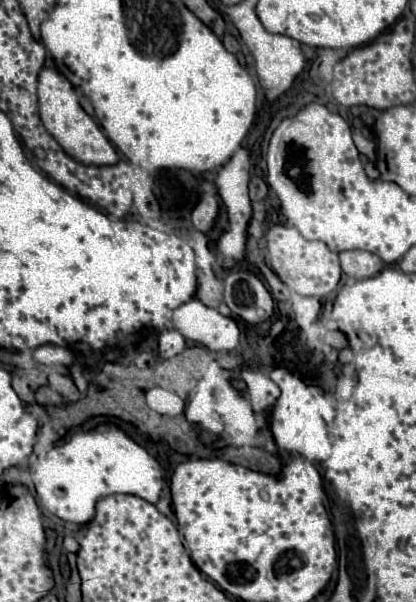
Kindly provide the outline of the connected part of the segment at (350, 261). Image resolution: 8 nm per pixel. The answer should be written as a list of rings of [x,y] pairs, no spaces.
[[[343,251],[339,253],[339,261],[343,273],[353,279],[373,277],[383,269],[383,261],[369,251]]]

